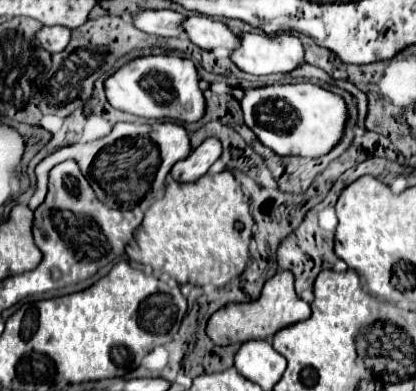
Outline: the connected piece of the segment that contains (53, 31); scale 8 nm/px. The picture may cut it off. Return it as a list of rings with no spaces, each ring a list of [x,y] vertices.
[[[53,25],[53,27],[43,27],[39,33],[37,33],[37,39],[39,43],[49,49],[51,53],[59,53],[67,47],[69,39],[71,39],[71,29],[65,27],[65,25]]]

